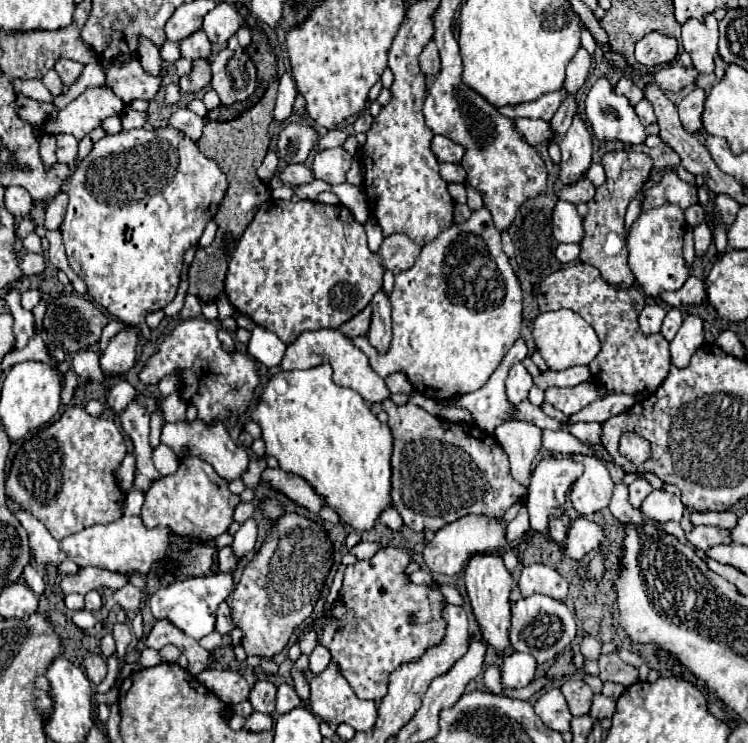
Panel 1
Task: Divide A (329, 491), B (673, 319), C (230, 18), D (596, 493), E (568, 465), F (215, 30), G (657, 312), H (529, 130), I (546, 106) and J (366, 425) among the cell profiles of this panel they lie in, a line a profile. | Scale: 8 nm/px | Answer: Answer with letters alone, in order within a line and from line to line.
A J
B
C F
D
E
G
H
I

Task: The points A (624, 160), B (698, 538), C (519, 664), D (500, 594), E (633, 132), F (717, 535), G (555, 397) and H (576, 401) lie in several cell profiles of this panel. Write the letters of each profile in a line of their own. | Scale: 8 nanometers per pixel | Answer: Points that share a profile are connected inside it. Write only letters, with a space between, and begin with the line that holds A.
A
B F
C
D
E
G H

